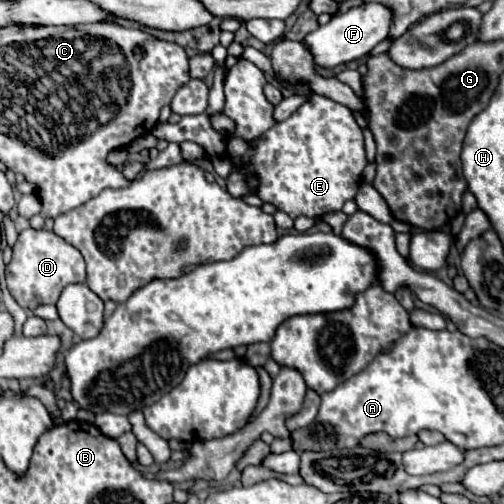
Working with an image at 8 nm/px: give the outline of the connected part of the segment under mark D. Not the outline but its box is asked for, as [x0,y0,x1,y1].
[6,229,86,311]

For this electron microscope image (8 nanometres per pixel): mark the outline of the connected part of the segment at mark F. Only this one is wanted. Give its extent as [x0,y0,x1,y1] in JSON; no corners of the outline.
[304,3,392,69]

